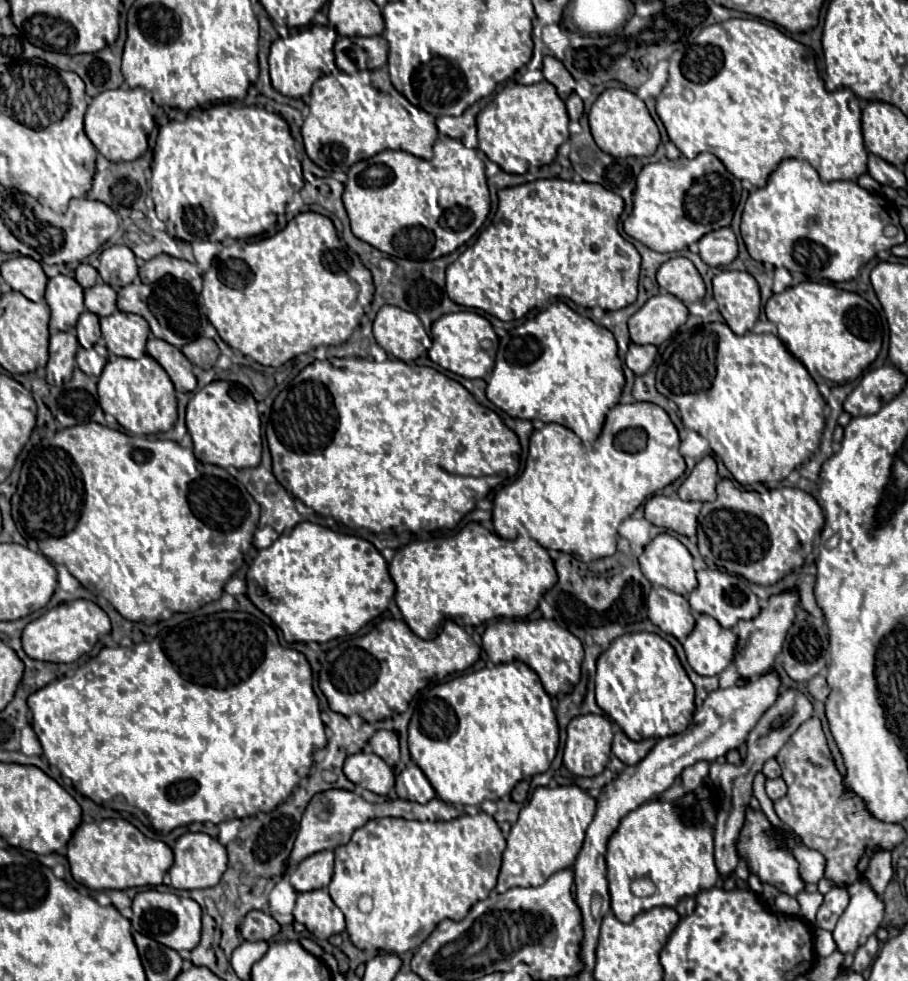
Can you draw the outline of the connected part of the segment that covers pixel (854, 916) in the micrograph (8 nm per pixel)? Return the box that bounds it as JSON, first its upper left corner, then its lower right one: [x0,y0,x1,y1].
[833,881,883,953]

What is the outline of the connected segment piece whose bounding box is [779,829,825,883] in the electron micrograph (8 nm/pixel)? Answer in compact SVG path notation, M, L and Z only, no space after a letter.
M779 829L779 835L783 835L787 839L787 847L791 847L795 859L799 861L799 875L805 883L817 883L823 877L823 855L819 855L817 851L811 851L805 845L797 845L783 829Z

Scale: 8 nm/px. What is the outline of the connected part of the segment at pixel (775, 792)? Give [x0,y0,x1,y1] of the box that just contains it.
[765,777,787,801]

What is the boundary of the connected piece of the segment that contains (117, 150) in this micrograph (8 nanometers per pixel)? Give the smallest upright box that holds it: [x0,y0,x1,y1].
[85,83,156,161]

